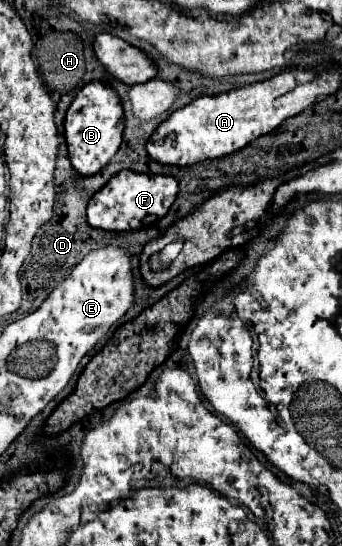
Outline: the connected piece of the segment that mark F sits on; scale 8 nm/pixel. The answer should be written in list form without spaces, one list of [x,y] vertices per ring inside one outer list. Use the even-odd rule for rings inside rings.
[[[121,171],[111,181],[95,193],[89,201],[87,217],[89,225],[95,229],[109,229],[109,231],[127,231],[139,229],[147,223],[155,223],[157,219],[165,217],[171,209],[179,191],[179,183],[171,175],[153,175],[153,173],[135,173],[135,171]]]

